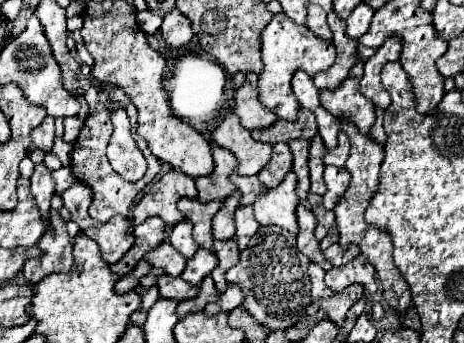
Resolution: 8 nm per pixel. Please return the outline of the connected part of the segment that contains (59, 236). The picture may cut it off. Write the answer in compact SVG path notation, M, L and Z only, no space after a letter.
M50 210L48 230L40 238L38 248L42 250L42 254L38 258L28 260L22 268L28 284L36 284L46 274L52 274L52 272L70 272L72 270L72 264L74 264L72 242L66 232L66 224L56 210Z

